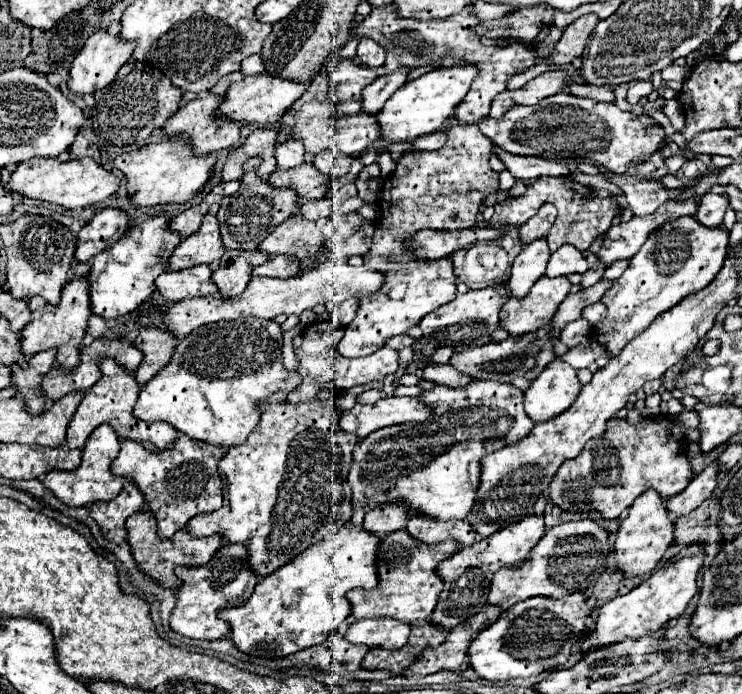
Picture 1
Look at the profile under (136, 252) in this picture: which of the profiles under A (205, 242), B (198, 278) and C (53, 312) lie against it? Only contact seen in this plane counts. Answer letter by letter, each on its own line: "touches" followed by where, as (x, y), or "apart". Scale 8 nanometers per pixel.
A: touches (171, 254)
B: touches (156, 277)
C: touches (89, 294)

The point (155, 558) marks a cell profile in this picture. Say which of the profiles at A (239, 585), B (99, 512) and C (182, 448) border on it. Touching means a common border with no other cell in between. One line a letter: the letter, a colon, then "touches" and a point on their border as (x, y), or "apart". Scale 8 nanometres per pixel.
A: touches (196, 566)
B: touches (127, 518)
C: touches (157, 526)

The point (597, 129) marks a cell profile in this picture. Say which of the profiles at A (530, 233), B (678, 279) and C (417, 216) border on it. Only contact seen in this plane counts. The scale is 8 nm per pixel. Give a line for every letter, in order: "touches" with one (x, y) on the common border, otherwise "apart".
A: apart
B: apart
C: touches (485, 135)

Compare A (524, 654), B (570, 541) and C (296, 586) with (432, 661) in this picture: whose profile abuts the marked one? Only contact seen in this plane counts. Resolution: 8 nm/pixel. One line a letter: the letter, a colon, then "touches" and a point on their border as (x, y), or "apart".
A: touches (477, 635)
B: touches (496, 604)
C: apart

